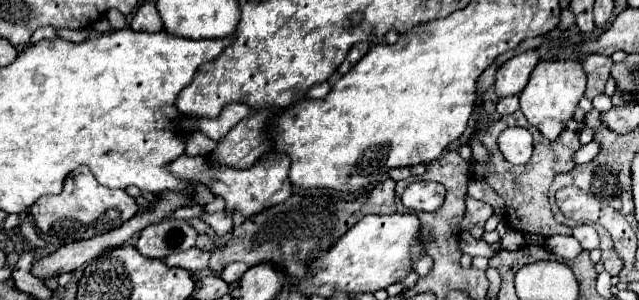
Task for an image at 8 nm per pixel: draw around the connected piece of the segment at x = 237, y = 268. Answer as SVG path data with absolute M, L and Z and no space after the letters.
M233 262L233 264L229 264L229 266L225 266L225 270L223 270L223 274L221 274L221 278L225 280L225 282L229 282L229 284L233 284L233 282L237 282L237 280L241 280L241 276L245 274L245 270L247 270L249 266L245 266L243 262Z

